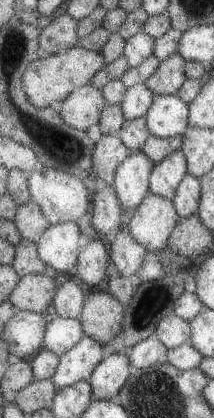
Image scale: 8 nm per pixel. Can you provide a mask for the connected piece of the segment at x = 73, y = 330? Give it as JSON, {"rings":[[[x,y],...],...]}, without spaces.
{"rings":[[[48,316],[41,349],[53,352],[55,356],[61,356],[71,346],[75,346],[83,335],[83,328],[78,318]]]}

